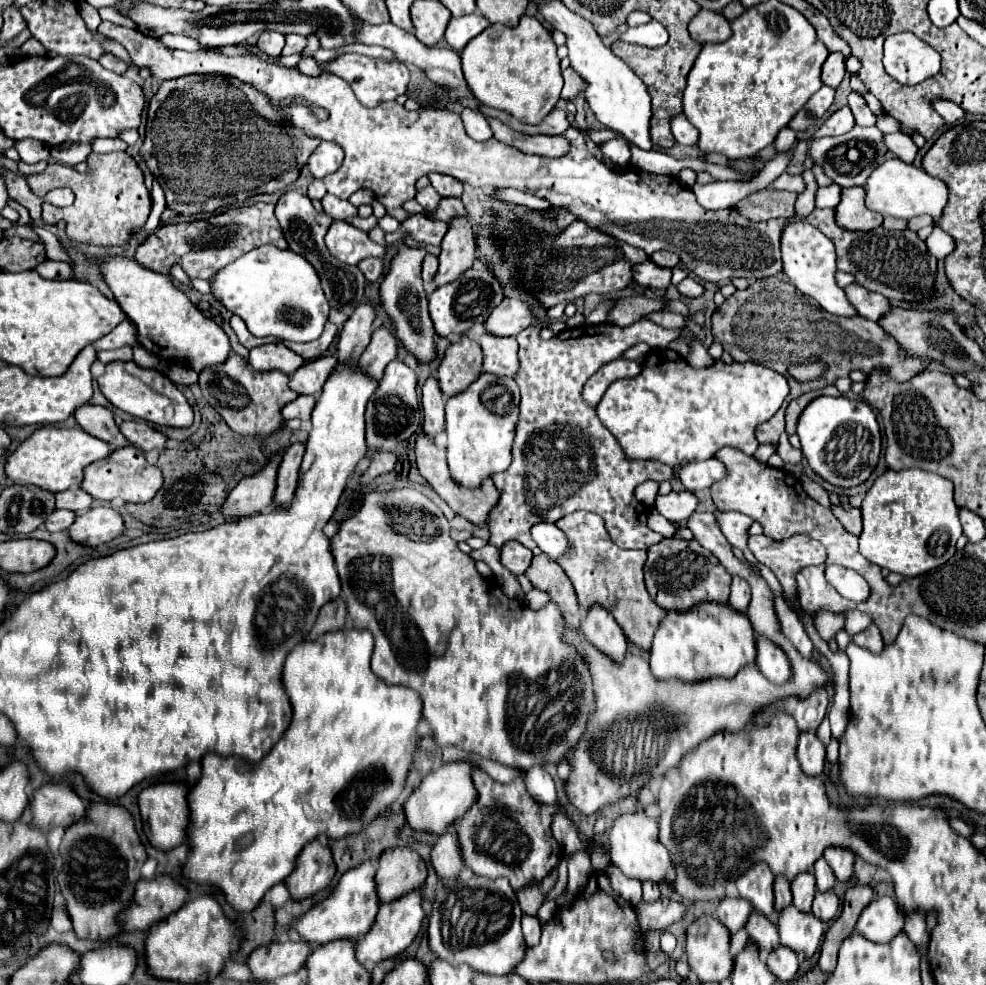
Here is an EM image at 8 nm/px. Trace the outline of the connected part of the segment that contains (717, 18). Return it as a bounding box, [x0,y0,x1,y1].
[688,10,732,44]

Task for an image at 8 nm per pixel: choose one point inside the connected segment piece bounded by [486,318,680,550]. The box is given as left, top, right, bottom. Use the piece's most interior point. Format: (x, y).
(563, 459)

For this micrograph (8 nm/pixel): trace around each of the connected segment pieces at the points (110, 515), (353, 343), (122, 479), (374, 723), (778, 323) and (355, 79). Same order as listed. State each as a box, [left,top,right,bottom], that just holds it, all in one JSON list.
[[68,506,124,546],[338,302,376,362],[82,446,162,502],[182,630,422,912],[712,276,930,444],[322,54,410,108]]

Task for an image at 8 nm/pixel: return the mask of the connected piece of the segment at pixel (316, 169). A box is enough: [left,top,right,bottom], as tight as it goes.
[308,142,344,178]

